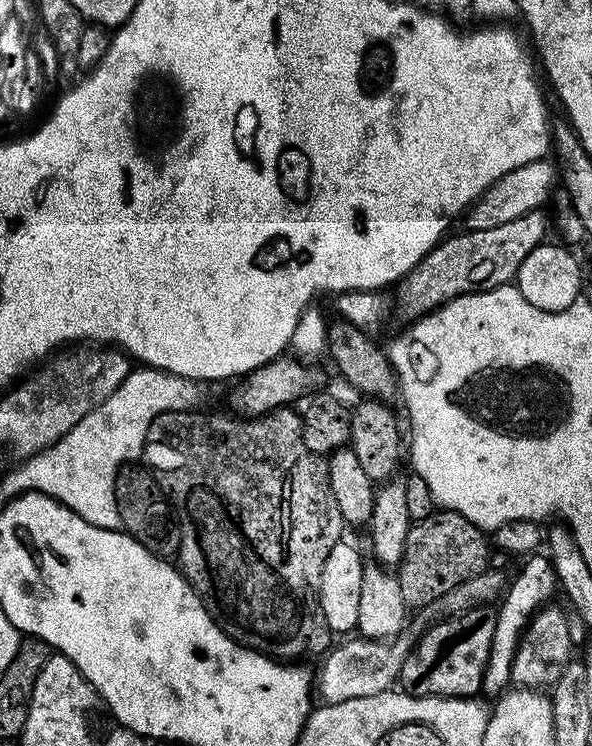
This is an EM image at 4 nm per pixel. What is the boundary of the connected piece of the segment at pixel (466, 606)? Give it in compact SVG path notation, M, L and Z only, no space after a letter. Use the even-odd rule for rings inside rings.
M486 571L482 575L467 579L444 596L429 599L423 607L417 609L405 623L404 627L389 640L369 640L367 637L352 636L340 646L335 645L324 658L321 672L318 672L318 692L325 703L337 704L350 698L372 697L374 694L389 691L399 679L405 659L416 647L417 641L424 633L449 615L468 611L477 606L484 606L497 601L506 584L506 576L500 572Z

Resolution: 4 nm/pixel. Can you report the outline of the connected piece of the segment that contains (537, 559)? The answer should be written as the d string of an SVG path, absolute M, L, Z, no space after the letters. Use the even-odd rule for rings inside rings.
M533 554L523 561L520 573L511 577L502 599L495 609L496 625L494 626L494 638L490 638L490 658L486 662L484 677L480 683L480 692L483 695L496 698L502 690L509 687L512 678L512 663L516 648L520 644L520 636L524 633L525 626L532 621L532 615L549 603L552 595L557 595L558 585L556 575L552 569L552 562L544 554Z

